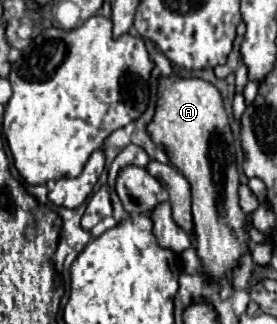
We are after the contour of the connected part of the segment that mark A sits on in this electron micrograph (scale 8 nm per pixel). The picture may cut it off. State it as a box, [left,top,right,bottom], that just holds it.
[146,68,248,280]

